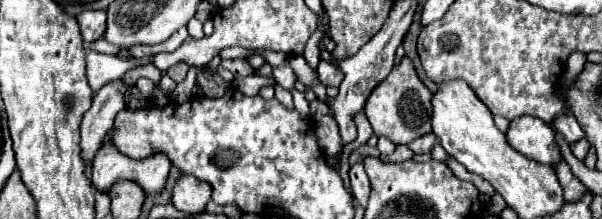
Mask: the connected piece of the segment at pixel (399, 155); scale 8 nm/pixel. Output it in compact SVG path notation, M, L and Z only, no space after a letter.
M397 146L397 150L393 152L393 156L381 156L381 160L385 162L403 162L403 160L409 160L413 158L415 154L411 150L407 150L407 146Z

